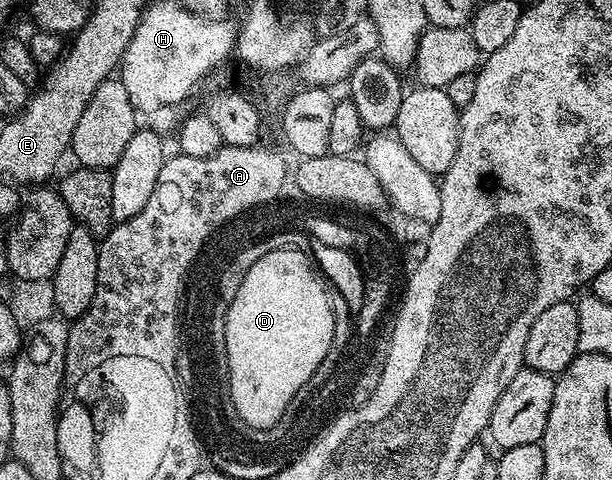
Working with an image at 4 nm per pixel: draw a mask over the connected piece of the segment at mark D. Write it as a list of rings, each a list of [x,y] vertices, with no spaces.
[[[299,250],[272,252],[243,278],[239,294],[235,294],[226,316],[226,352],[229,363],[229,397],[234,413],[240,420],[252,428],[273,428],[275,422],[283,418],[283,410],[295,396],[295,392],[323,362],[332,342],[329,340],[329,328],[333,324],[327,314],[325,295],[320,294],[319,286],[311,281],[312,263],[309,256],[299,254]]]

